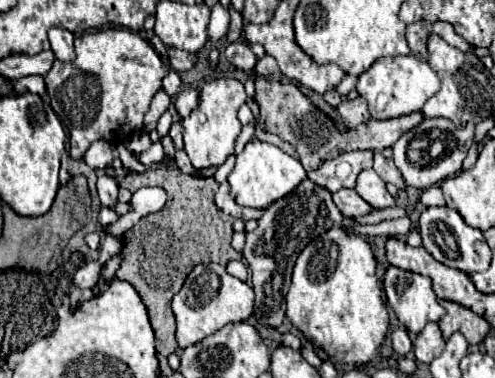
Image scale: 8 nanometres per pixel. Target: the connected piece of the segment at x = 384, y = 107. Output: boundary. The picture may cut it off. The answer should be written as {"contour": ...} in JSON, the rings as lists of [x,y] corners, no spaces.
{"contour":[[[406,55],[376,61],[358,77],[356,89],[368,101],[368,109],[374,119],[392,119],[412,111],[420,111],[422,105],[440,89],[440,79],[426,61],[414,55]]]}

